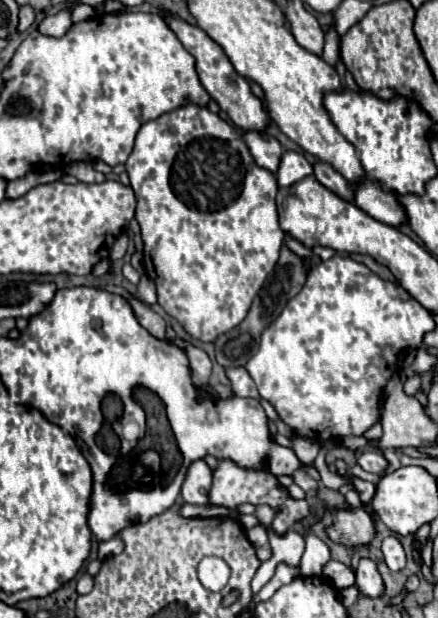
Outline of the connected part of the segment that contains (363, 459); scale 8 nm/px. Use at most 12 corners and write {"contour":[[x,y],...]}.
{"contour":[[373,449],[357,455],[357,465],[365,471],[379,473],[389,467],[383,455]]}

